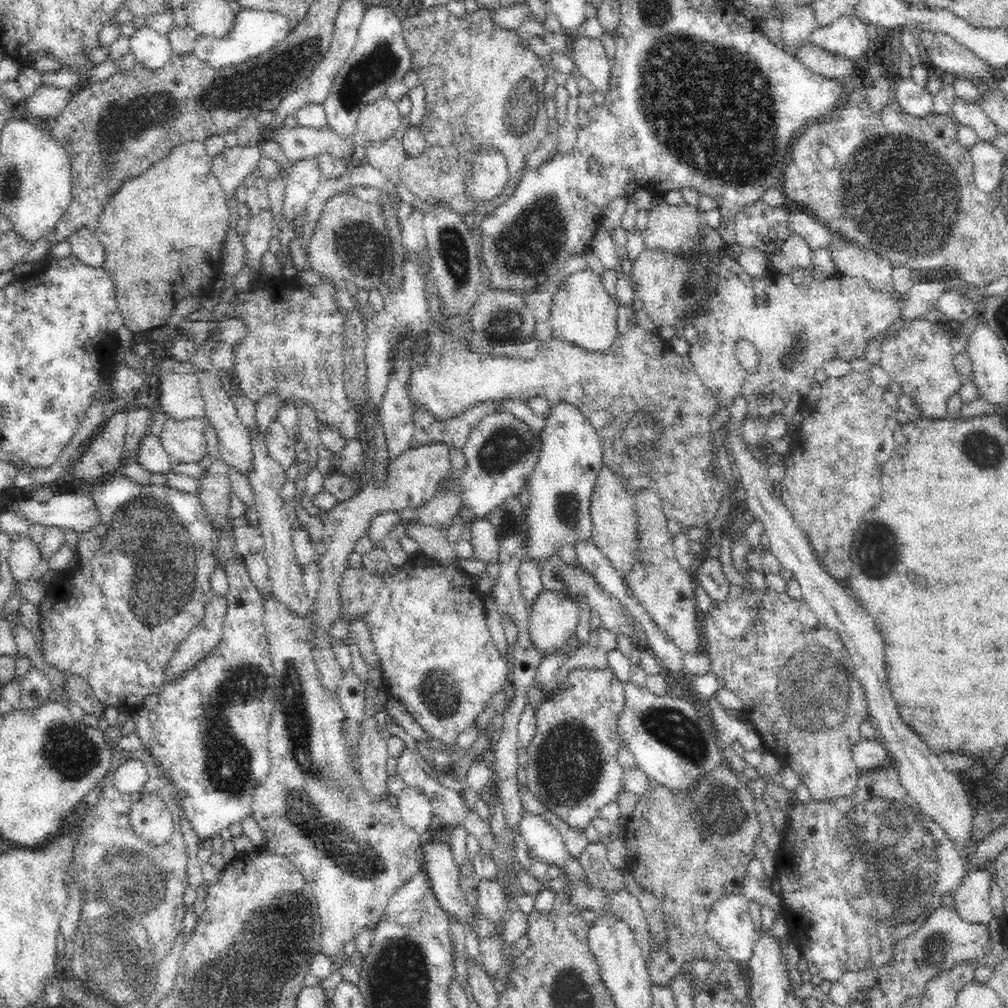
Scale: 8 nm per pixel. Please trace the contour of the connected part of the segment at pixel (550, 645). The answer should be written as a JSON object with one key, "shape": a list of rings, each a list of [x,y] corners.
{"shape":[[[543,590],[530,603],[529,642],[544,657],[562,651],[579,623],[579,605],[562,594]]]}

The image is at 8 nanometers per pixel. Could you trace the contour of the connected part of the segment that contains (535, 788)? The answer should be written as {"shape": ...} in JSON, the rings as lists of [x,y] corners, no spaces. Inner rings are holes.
{"shape":[[[610,667],[604,669],[576,668],[568,673],[567,677],[558,688],[549,693],[546,702],[542,704],[542,706],[538,709],[538,712],[536,712],[537,730],[532,738],[532,742],[528,744],[526,752],[529,759],[525,769],[526,786],[528,791],[536,797],[538,802],[548,808],[550,812],[554,812],[554,816],[558,816],[560,820],[564,820],[564,822],[566,822],[570,828],[574,828],[574,830],[584,832],[584,830],[592,824],[593,820],[598,818],[598,814],[604,806],[608,806],[608,804],[612,804],[613,801],[617,800],[620,788],[623,788],[623,767],[620,766],[617,760],[621,741],[620,737],[618,737],[616,733],[616,719],[622,710],[624,699],[624,685],[618,677],[616,677],[616,674]]]}

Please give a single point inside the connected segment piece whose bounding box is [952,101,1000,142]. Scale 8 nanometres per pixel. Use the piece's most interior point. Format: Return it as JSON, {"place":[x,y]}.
{"place":[972,114]}

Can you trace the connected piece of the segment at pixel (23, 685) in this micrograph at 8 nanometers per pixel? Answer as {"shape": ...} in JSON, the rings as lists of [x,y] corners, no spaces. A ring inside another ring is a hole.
{"shape":[[[33,667],[23,674],[20,678],[20,694],[18,702],[13,710],[21,710],[22,712],[34,712],[38,708],[42,708],[42,704],[50,701],[50,693],[53,693],[50,681]]]}

